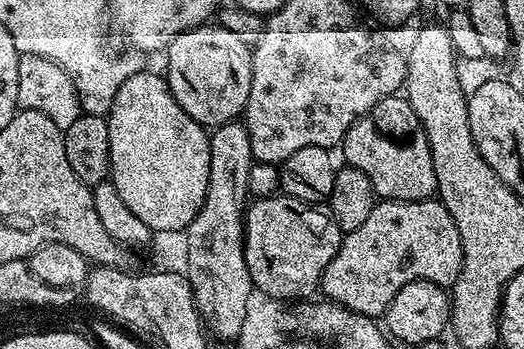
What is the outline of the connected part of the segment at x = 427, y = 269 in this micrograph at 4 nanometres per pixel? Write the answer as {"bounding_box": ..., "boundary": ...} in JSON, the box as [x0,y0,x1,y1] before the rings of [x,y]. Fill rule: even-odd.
{"bounding_box":[320,197,464,317],"boundary":[[[431,197],[429,199],[421,199],[420,201],[412,201],[411,203],[402,203],[398,199],[387,199],[385,201],[375,202],[372,213],[368,213],[368,218],[362,222],[360,229],[352,229],[345,232],[342,236],[342,244],[336,253],[336,257],[332,257],[332,261],[328,261],[328,269],[324,269],[324,277],[320,288],[321,294],[329,302],[338,304],[339,307],[345,307],[347,311],[355,311],[358,315],[369,315],[371,317],[385,316],[388,305],[392,301],[392,297],[396,297],[396,293],[400,293],[400,289],[404,289],[404,285],[408,285],[417,279],[427,279],[436,285],[450,289],[456,280],[460,277],[460,269],[464,261],[464,249],[460,241],[460,229],[456,229],[456,221],[452,221],[452,213],[448,213],[448,209],[437,199]]]}

